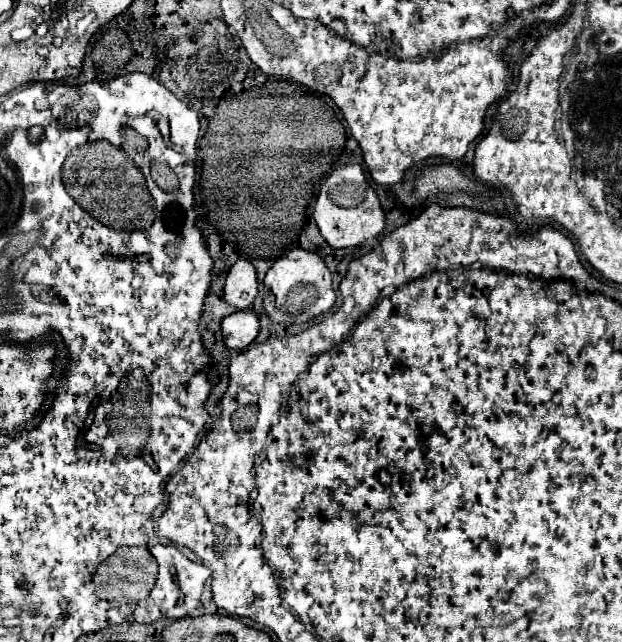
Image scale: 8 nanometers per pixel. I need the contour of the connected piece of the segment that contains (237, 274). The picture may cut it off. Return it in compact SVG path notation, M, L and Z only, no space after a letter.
M241 259L229 269L223 293L225 301L237 309L247 309L253 305L259 293L259 283L257 283L257 271L251 265L251 261Z

